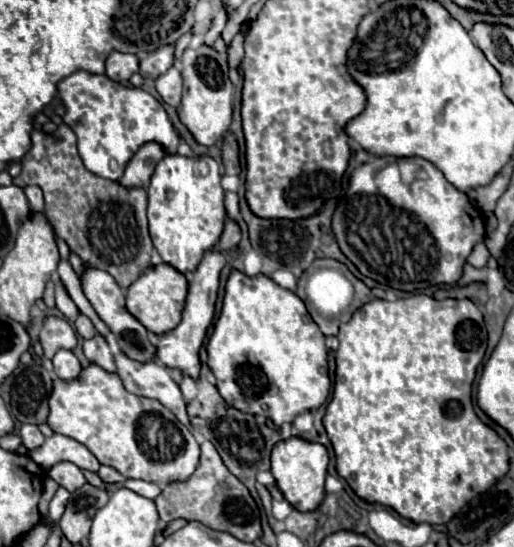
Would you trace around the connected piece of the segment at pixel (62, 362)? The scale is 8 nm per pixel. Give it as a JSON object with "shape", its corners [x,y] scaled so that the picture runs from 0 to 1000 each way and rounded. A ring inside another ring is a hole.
{"shape":[[[115,640],[103,654],[103,669],[107,669],[107,684],[126,698],[138,698],[158,684],[158,662],[134,640]]]}

